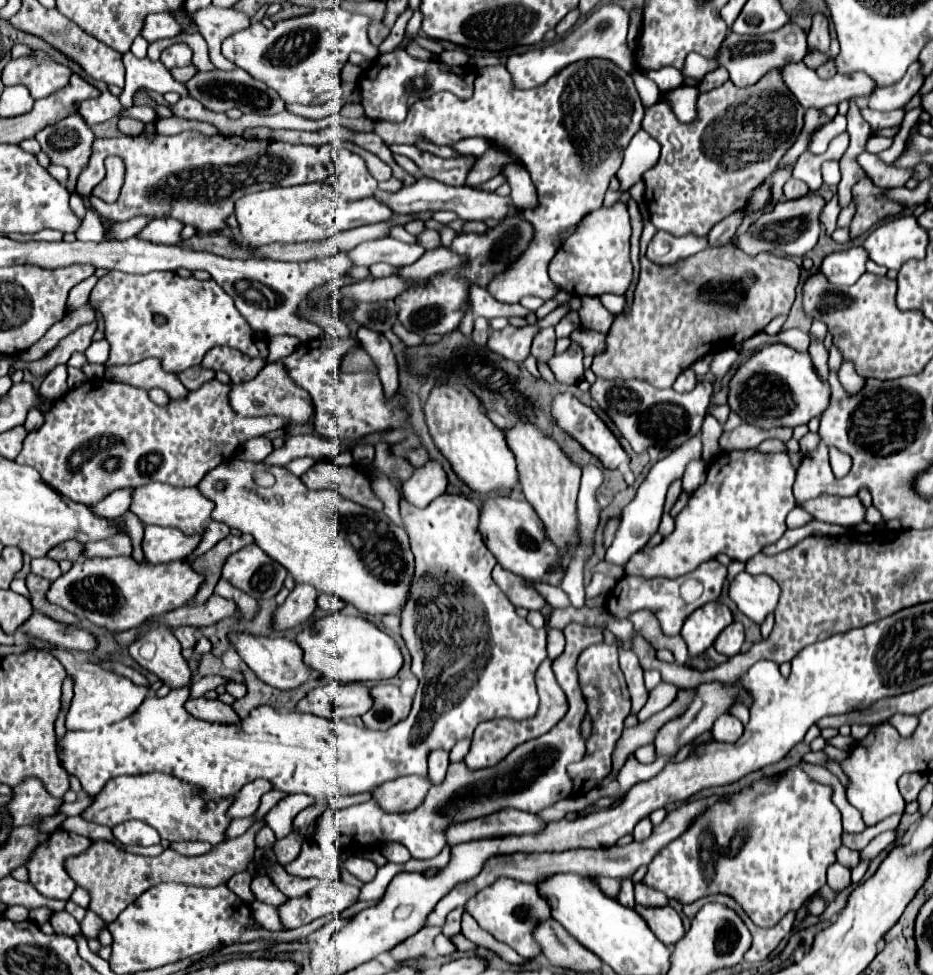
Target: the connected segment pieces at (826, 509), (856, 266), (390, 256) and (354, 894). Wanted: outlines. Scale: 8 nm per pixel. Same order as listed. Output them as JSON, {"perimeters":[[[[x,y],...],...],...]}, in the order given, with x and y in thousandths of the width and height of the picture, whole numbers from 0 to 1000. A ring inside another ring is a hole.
{"perimeters":[[[[876,509],[863,515],[854,515],[856,521],[865,523],[874,533],[889,537],[919,539],[925,535],[927,521],[919,509],[899,511],[899,509]]],[[[910,254],[901,258],[893,258],[884,263],[880,271],[880,279],[893,289],[893,291],[916,291],[927,281],[927,271],[931,267],[931,261],[927,254]]],[[[408,244],[400,248],[389,248],[374,258],[374,265],[380,273],[398,273],[402,269],[413,269],[419,273],[438,273],[456,261],[453,252],[434,250],[423,244]]],[[[361,905],[357,909],[342,909],[333,919],[310,921],[303,929],[299,929],[301,946],[305,952],[320,952],[340,942],[353,937],[365,937],[374,929],[378,929],[385,921],[385,911],[374,909],[370,905]]]]}

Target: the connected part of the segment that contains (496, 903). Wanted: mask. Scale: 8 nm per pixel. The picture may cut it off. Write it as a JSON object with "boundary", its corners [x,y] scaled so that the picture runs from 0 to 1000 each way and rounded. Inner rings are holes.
{"boundary":[[[535,901],[531,907],[522,909],[511,919],[507,919],[498,927],[498,935],[505,937],[509,942],[509,946],[518,954],[522,954],[528,962],[548,970],[556,981],[563,981],[563,983],[580,981],[578,970],[571,964],[571,952],[573,952],[573,946],[584,944],[591,937],[588,937],[586,925],[582,921],[578,921],[573,907],[561,907],[554,903]]]}

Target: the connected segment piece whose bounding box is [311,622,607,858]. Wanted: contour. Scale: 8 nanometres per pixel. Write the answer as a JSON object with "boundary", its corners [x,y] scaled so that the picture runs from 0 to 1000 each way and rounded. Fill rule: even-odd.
{"boundary":[[[608,640],[603,644],[606,650],[606,669],[593,677],[591,685],[595,689],[595,695],[601,704],[601,708],[608,714],[610,728],[608,732],[597,741],[595,747],[591,747],[584,755],[578,755],[573,759],[567,759],[558,765],[554,765],[541,779],[537,779],[528,788],[518,790],[505,790],[498,782],[488,782],[481,786],[479,796],[473,804],[466,804],[460,808],[460,814],[456,823],[443,831],[443,833],[428,833],[419,835],[413,833],[402,818],[389,825],[380,825],[374,829],[363,829],[353,833],[350,839],[342,839],[333,847],[333,859],[340,862],[342,849],[353,849],[353,862],[361,866],[363,872],[372,874],[391,874],[398,872],[402,866],[411,864],[428,864],[432,866],[443,880],[464,880],[468,878],[477,868],[475,851],[490,843],[501,843],[507,839],[524,837],[539,829],[552,829],[561,833],[578,833],[603,818],[612,816],[612,798],[608,796],[608,784],[621,782],[627,771],[627,761],[623,755],[623,741],[629,732],[629,722],[621,704],[618,695],[618,675],[621,671],[631,665],[633,661],[646,658],[648,642],[623,642],[623,640]]]}

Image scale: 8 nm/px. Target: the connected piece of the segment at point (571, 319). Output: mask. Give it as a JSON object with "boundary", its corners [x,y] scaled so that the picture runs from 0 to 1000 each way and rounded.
{"boundary":[[[610,320],[605,324],[601,329],[594,335],[596,346],[606,347],[610,346],[611,343],[622,333],[622,328],[618,320]]]}

